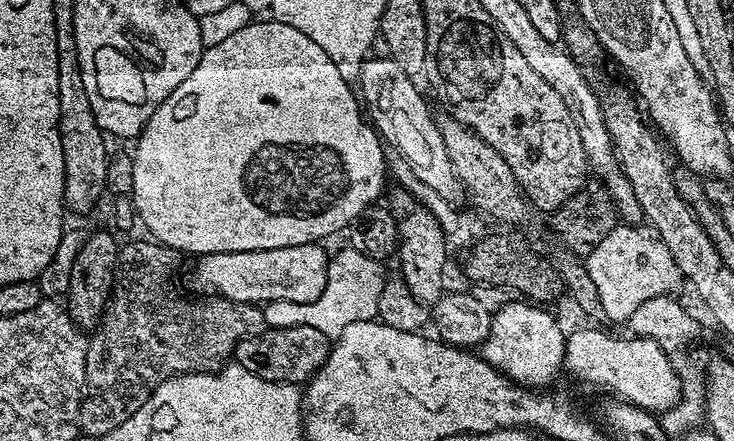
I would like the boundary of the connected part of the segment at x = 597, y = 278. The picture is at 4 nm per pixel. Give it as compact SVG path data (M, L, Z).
M618 224L584 262L598 290L603 317L620 324L625 323L650 298L671 295L682 284L680 271L669 248L658 238L638 231L631 225Z

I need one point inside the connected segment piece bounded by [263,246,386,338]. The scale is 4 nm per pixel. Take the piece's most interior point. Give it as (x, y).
(354, 283)

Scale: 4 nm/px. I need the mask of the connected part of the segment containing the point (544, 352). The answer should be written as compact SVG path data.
M516 298L513 304L504 304L500 309L492 312L492 325L490 334L484 343L479 345L478 352L482 359L494 370L498 370L503 376L507 376L514 384L521 388L530 388L533 390L544 390L547 384L552 384L559 374L560 368L566 364L566 335L559 328L559 322L555 315L547 307L537 306L535 303L525 302L523 299Z

